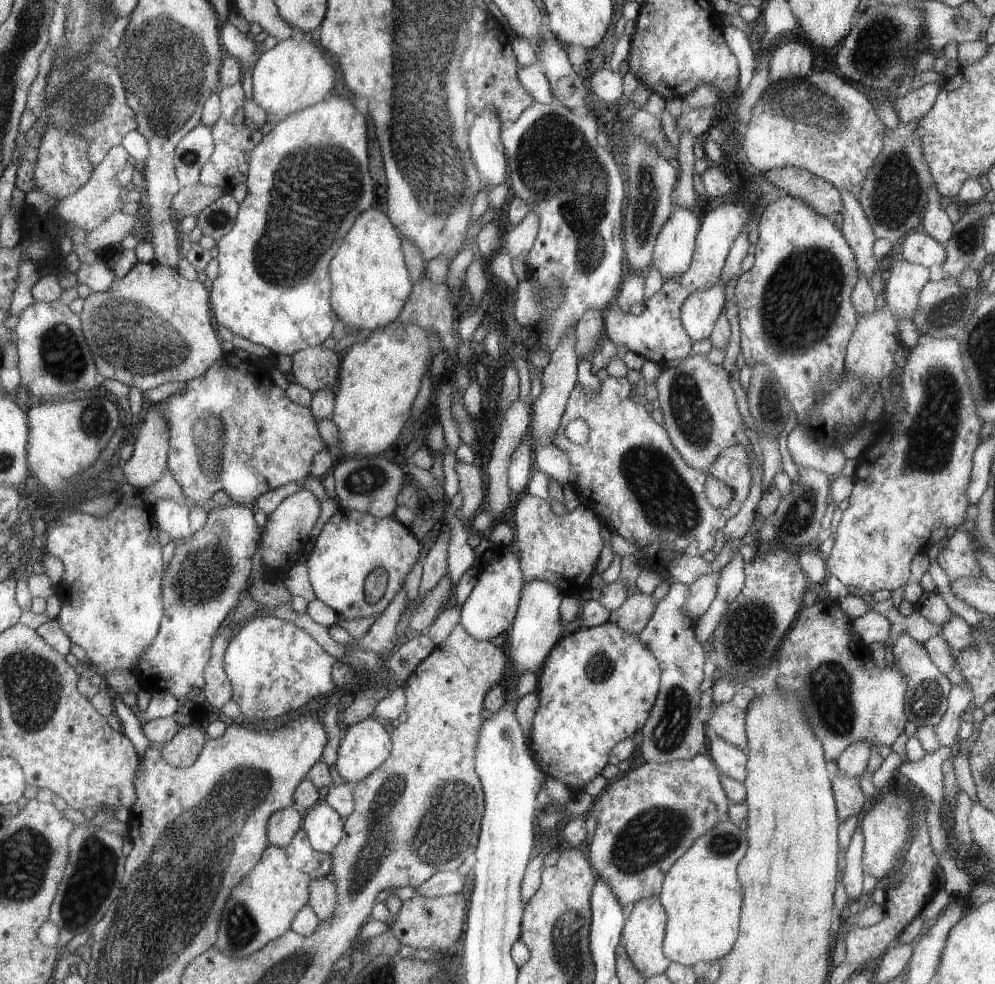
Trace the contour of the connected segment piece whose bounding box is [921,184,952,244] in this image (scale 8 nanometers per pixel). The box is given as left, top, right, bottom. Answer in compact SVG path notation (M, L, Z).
M934 184L927 186L927 210L923 214L921 230L937 242L945 244L952 235L952 223L947 214L939 208L940 194Z

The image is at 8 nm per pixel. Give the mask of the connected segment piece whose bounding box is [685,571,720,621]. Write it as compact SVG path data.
M713 571L711 574L697 578L689 585L689 600L685 604L685 612L690 619L695 621L711 604L716 593L719 573L719 571Z

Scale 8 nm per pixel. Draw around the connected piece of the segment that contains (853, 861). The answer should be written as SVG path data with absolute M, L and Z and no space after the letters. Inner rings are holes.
M857 826L854 830L848 847L841 857L841 879L849 902L857 902L861 895L861 881L863 880L862 864L860 861L864 836Z

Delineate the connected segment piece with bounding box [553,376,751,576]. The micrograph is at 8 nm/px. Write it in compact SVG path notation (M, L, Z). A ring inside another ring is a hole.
M608 376L600 382L599 393L591 398L585 394L583 385L577 383L571 393L561 426L554 434L553 445L559 446L569 455L572 465L568 482L579 502L590 507L601 524L607 525L614 534L619 534L633 543L645 560L643 567L655 569L661 576L665 574L666 564L672 555L681 553L701 557L703 552L711 549L715 532L722 530L723 525L738 513L749 493L750 460L740 444L722 450L707 472L691 468L671 444L667 431L653 421L643 407L643 401L635 398L633 385L625 377ZM574 418L584 419L589 427L585 444L575 444L565 434L567 424ZM708 474L732 490L732 497L724 507L713 508L706 499L704 484Z

